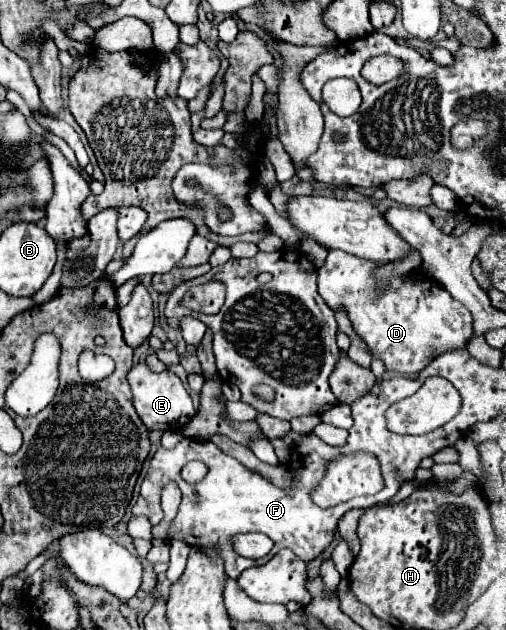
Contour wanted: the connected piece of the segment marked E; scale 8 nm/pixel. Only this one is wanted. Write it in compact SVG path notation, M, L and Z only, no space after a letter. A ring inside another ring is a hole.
M138 363L130 369L130 391L132 391L132 401L136 407L136 413L140 415L142 423L146 425L148 431L176 431L182 429L186 423L190 423L196 415L196 407L184 389L180 377L172 371L162 371L162 373L152 373L144 363Z

